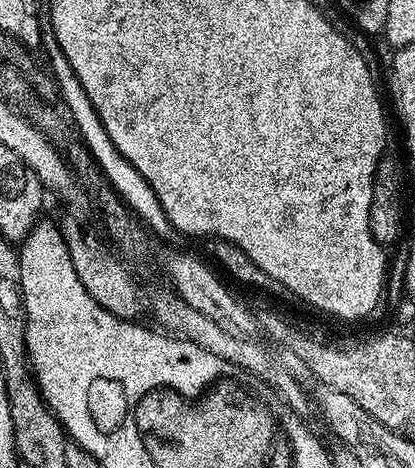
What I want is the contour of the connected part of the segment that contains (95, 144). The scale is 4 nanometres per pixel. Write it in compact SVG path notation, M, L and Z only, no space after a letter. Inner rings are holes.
M41 18L40 41L42 52L44 51L49 65L52 66L53 72L51 71L51 74L58 84L60 98L64 100L64 104L66 104L68 111L72 114L74 127L80 130L80 135L84 138L82 139L83 146L87 147L89 154L92 155L95 166L99 170L100 167L104 170L105 177L103 178L106 183L117 192L122 200L130 200L132 179L134 180L134 172L130 161L126 161L126 157L122 157L122 153L118 153L118 149L114 149L114 141L110 141L110 133L106 133L106 129L102 129L102 121L98 117L98 113L94 113L94 105L90 105L90 97L86 97L86 89L82 89L82 81L78 81L74 69L70 69L70 61L66 61L66 57L58 45L58 37L54 33L54 25L51 18Z

